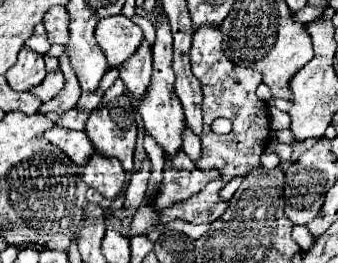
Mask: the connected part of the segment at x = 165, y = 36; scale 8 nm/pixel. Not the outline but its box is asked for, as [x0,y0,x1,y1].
[139,17,185,157]

